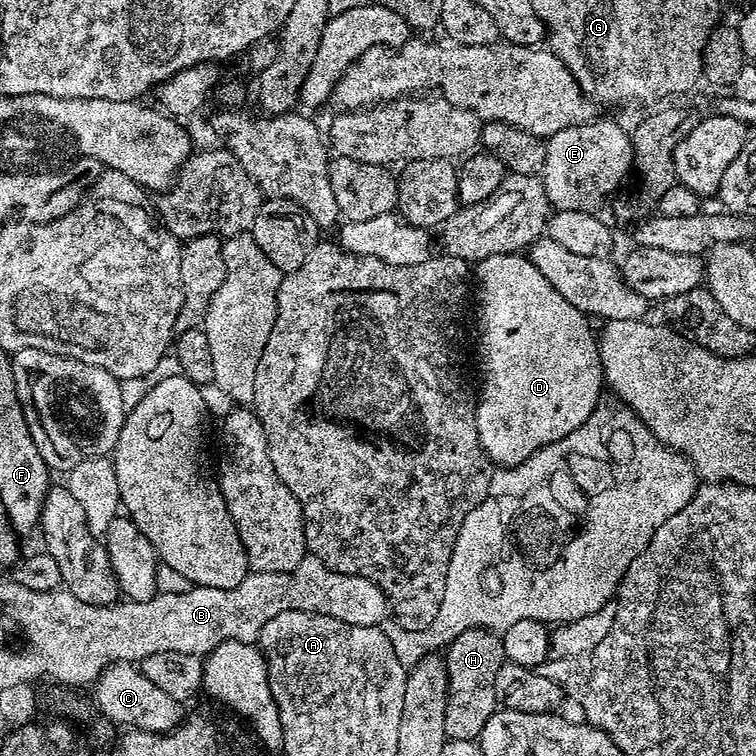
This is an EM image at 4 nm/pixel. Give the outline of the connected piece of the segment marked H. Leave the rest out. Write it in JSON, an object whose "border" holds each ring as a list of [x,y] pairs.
{"border":[[[471,628],[454,638],[446,649],[448,705],[444,734],[448,740],[476,740],[498,710],[496,675],[506,663],[502,639],[495,631]]]}

